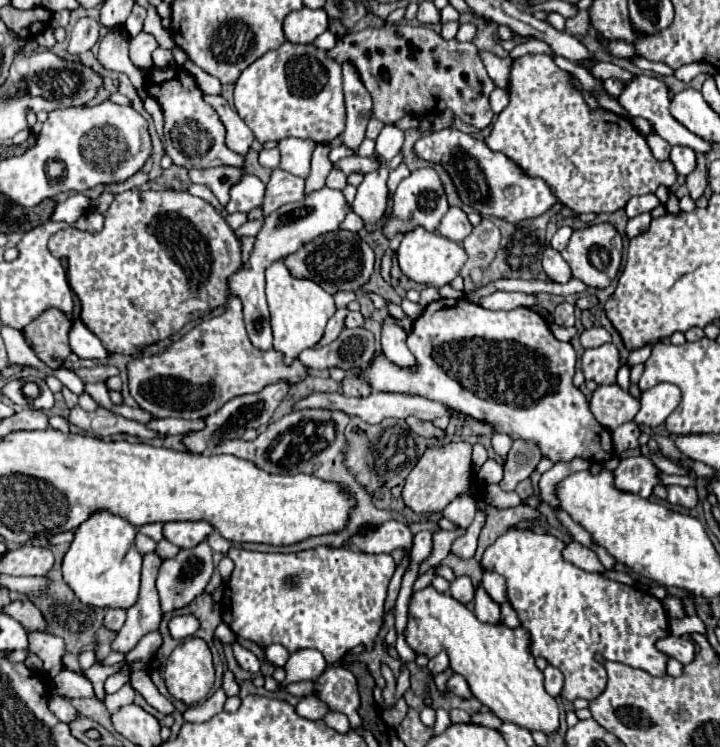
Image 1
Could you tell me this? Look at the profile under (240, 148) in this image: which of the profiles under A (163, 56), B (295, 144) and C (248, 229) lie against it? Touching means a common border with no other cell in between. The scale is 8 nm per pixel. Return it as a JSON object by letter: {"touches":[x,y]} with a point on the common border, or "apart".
{"A":"apart","B":"apart","C":"apart"}

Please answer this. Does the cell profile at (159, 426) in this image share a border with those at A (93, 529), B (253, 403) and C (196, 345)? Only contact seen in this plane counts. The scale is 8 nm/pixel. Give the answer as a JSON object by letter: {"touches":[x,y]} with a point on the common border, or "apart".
{"A":"apart","B":{"touches":[194,428]},"C":{"touches":[178,418]}}

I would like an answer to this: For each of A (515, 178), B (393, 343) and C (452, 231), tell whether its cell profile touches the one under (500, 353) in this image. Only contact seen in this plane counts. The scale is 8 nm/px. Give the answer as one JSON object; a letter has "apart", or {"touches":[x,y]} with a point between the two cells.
{"A":"apart","B":{"touches":[409,351]},"C":"apart"}

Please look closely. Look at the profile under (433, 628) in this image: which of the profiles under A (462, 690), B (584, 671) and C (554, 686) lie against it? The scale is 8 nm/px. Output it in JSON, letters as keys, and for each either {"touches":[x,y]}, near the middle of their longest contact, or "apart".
{"A":{"touches":[465,681]},"B":{"touches":[528,642]},"C":{"touches":[544,686]}}

